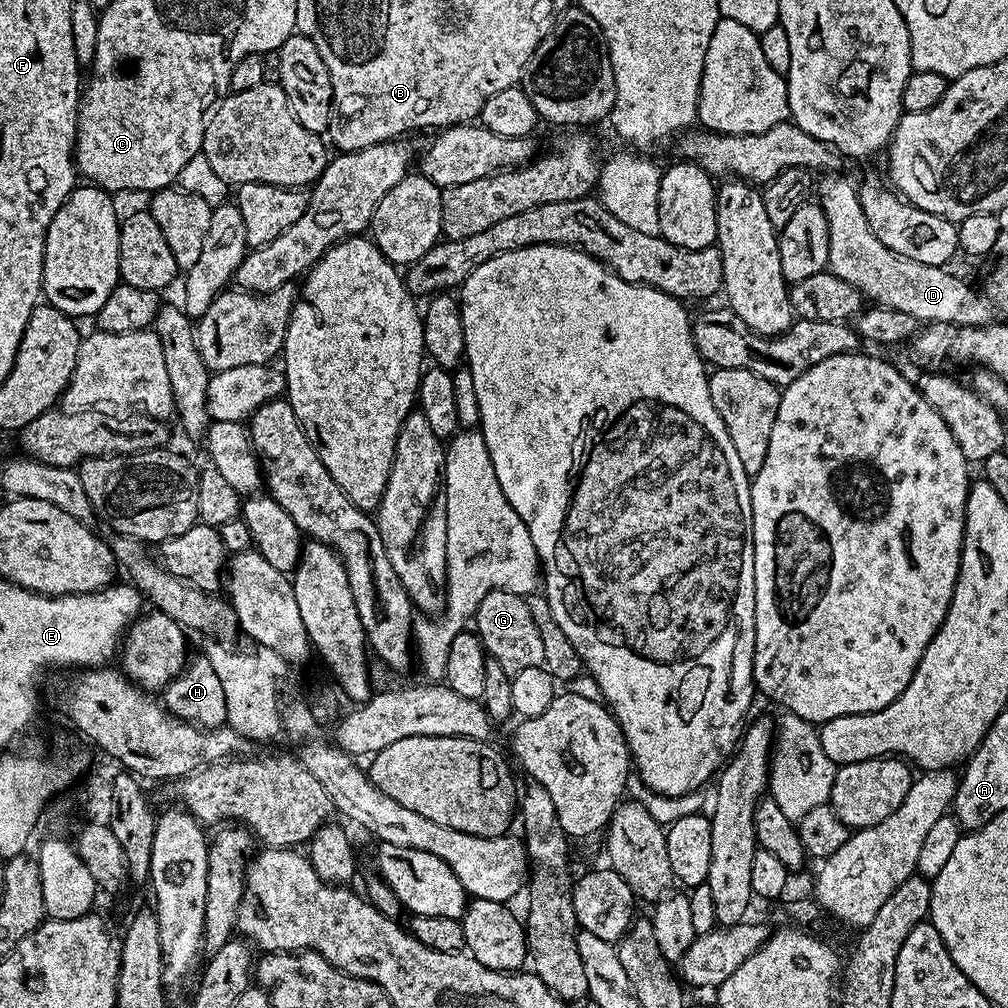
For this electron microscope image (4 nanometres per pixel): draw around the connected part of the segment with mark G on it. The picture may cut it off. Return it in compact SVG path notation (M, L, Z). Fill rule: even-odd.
M506 590L488 592L476 611L474 631L484 644L485 652L493 656L511 677L544 663L542 638L538 634L538 626L534 626L534 618L530 618L530 606L525 597Z

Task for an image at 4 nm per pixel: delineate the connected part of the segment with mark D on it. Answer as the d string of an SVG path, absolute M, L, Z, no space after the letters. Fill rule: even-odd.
M828 174L824 181L818 184L818 203L820 209L826 214L828 233L830 234L830 254L828 255L828 268L850 286L854 286L873 305L882 308L893 308L905 314L912 314L919 322L931 322L933 324L957 324L959 328L966 326L978 326L990 324L997 319L996 307L986 299L979 291L976 292L960 276L947 272L947 267L939 264L927 264L926 262L914 262L914 258L906 258L902 254L894 254L890 246L882 246L870 230L870 222L866 222L866 214L862 210L860 193L857 185L848 180L836 176L840 174Z

